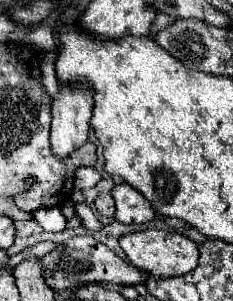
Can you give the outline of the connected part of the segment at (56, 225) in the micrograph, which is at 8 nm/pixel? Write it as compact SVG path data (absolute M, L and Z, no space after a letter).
M59 206L39 208L33 212L33 218L39 222L39 226L45 232L61 232L61 230L65 230L65 224L67 224L67 218L61 214Z

